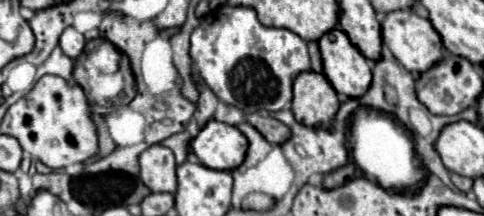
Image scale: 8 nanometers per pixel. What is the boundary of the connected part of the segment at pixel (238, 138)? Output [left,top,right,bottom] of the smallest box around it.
[190,120,248,170]

